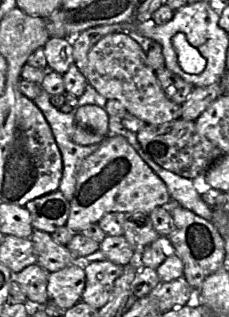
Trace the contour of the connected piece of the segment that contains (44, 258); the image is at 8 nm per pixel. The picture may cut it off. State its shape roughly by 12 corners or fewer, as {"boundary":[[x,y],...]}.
{"boundary":[[33,230],[36,263],[48,272],[79,262],[47,232]]}

